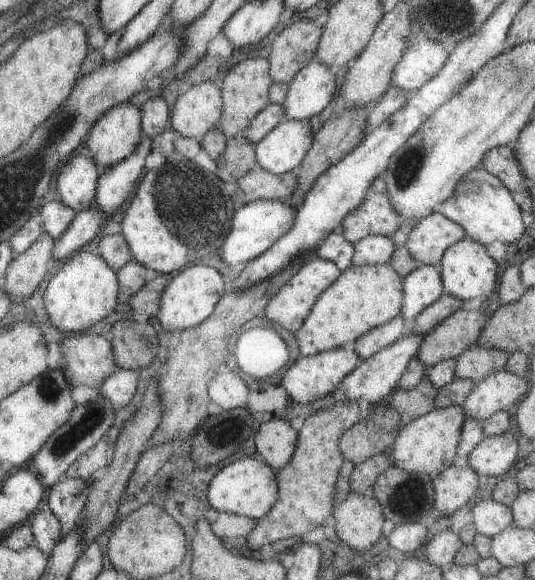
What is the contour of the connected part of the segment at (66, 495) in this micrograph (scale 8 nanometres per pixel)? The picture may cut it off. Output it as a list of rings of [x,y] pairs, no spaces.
[[[63,478],[47,493],[47,507],[60,523],[60,539],[80,522],[81,510],[86,502],[87,482],[79,478]]]

